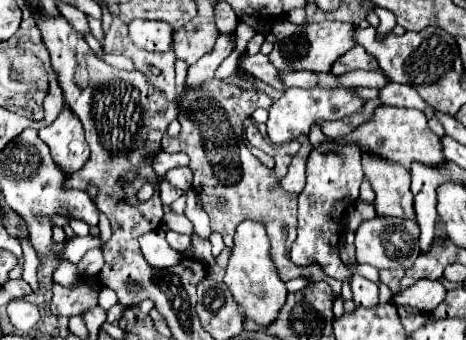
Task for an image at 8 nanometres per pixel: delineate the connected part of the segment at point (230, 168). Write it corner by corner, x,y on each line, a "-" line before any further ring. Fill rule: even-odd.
209,79
203,83
203,87
199,91
191,91
185,99
183,99
183,109
177,117
177,121
181,123
181,133
177,139
165,139
161,145
165,151
171,151
171,153
185,153
189,157
189,167
195,175
195,181
193,181
193,187
201,193
201,205
203,209
207,211
209,219
211,219
211,231
213,233
221,233
223,235
223,241
225,245
231,249
233,247
233,235
236,233
238,225
245,221
245,219
255,219
257,223
263,223
267,227
267,235
271,239
271,259
279,271
279,277
281,281
289,281
293,277
299,277
299,275
305,275
309,277
311,283
315,281
327,281
333,289
335,295
341,293
341,281
337,279
331,279
325,271
321,271
321,265
305,265
305,267
299,267
295,265
291,259
289,259
289,249
297,237
297,195
281,189
281,175
275,173
275,169
267,169
259,163
257,157
253,157
249,153
249,149
245,147
245,141
243,141
243,121
247,117
251,117
251,113
257,109
257,107
265,107
269,109
271,107
271,99
261,93
261,91
243,91
239,89
237,85
229,85
225,81
219,81
219,79
-
223,197
227,203
223,207
217,205
217,199
-
281,225
287,225
287,239
281,237

